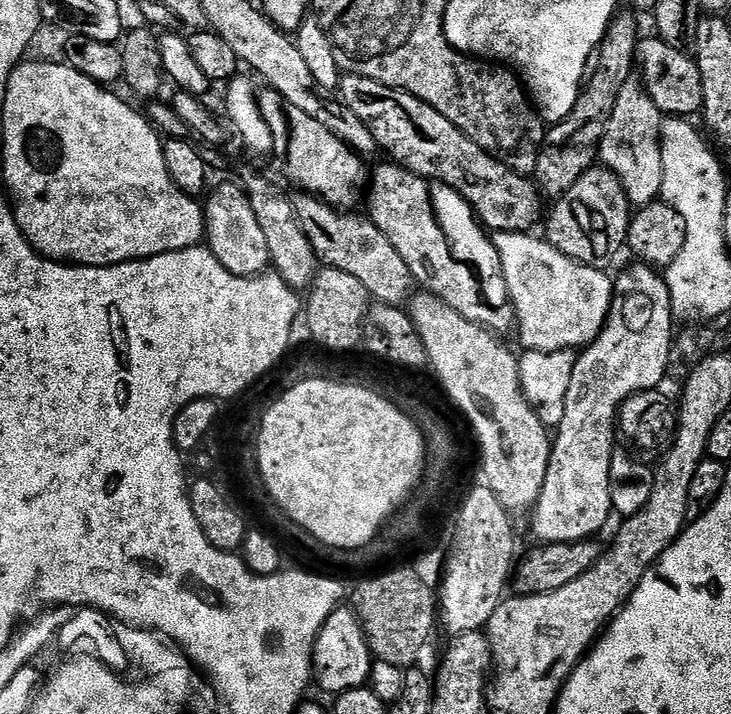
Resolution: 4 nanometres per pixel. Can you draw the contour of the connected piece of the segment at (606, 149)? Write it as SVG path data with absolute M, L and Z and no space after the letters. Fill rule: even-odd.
M632 78L628 80L619 91L613 114L606 122L605 133L598 147L598 160L619 178L632 206L653 203L660 196L663 176L661 121L662 113L649 98L643 84Z

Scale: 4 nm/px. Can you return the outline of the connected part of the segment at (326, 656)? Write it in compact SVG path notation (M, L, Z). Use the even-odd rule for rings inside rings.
M348 606L333 607L332 612L324 620L312 651L312 675L315 687L320 687L324 692L332 692L331 694L363 688L368 683L373 659L356 613Z

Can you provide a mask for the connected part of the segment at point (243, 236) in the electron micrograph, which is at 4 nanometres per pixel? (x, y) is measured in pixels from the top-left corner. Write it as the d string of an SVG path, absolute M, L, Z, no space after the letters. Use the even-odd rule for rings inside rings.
M239 183L220 184L216 189L214 188L207 193L202 204L206 247L212 251L214 258L218 258L218 262L222 262L222 266L230 274L261 275L269 267L270 261L266 250L266 238L258 227L254 212L250 210L248 196Z

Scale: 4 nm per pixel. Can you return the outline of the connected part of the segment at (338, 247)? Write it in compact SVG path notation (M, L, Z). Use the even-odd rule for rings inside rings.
M296 194L291 197L291 201L298 226L303 230L304 237L310 242L317 261L323 267L346 270L346 274L358 278L358 282L366 286L369 297L375 303L400 306L409 299L414 288L410 270L406 262L402 262L398 250L390 246L390 238L386 238L386 234L382 234L382 230L378 230L371 219L363 215L352 216L356 214L348 210L331 208L317 196Z

